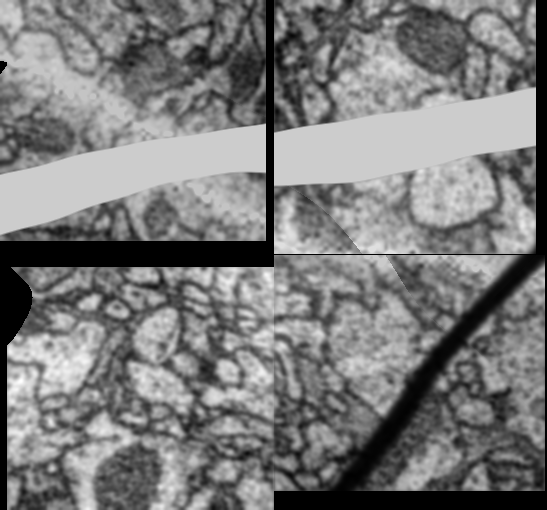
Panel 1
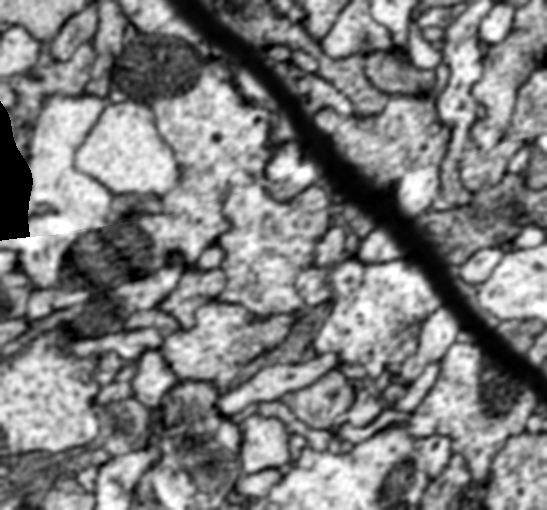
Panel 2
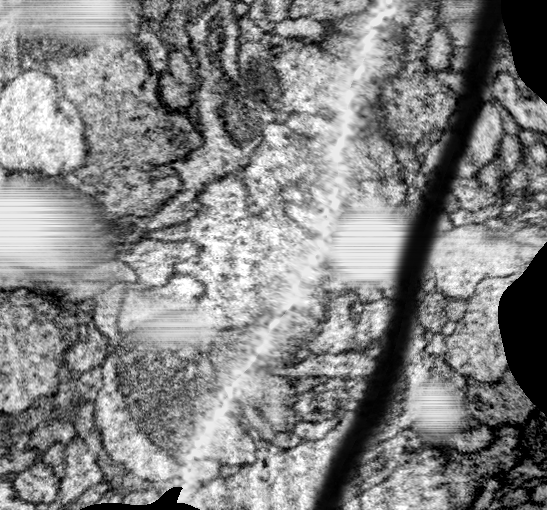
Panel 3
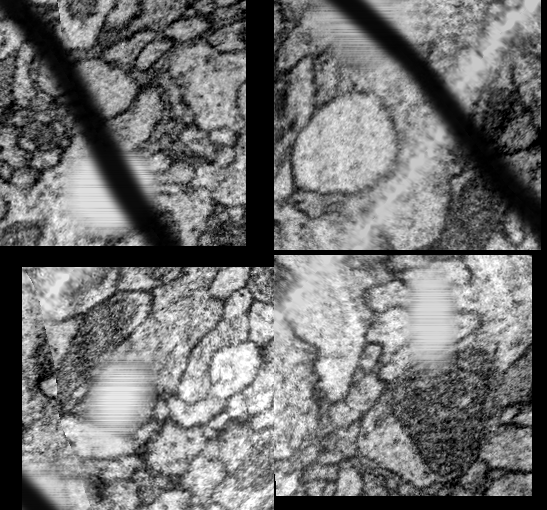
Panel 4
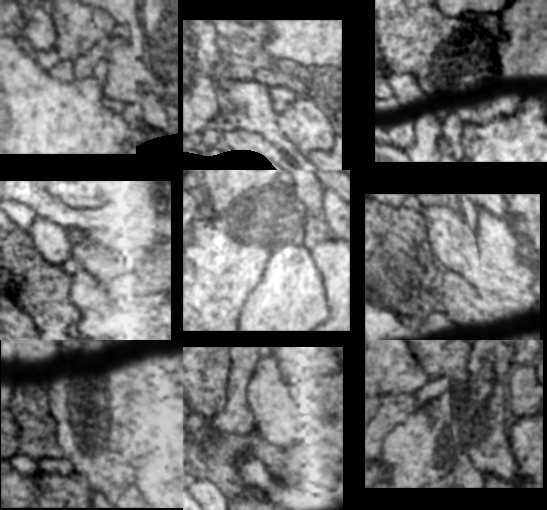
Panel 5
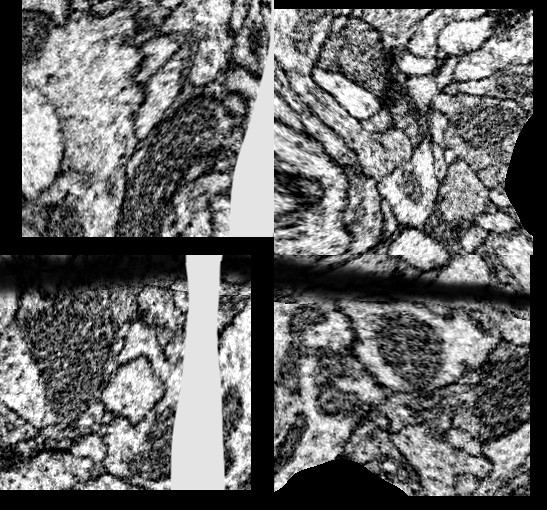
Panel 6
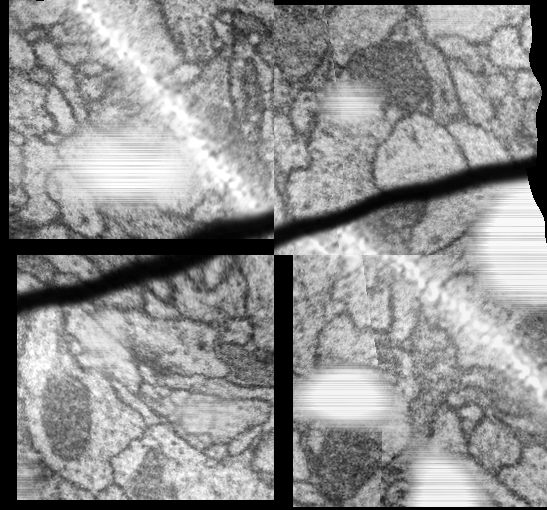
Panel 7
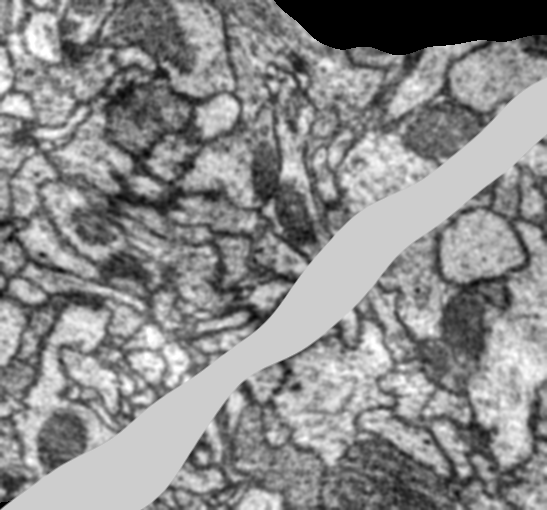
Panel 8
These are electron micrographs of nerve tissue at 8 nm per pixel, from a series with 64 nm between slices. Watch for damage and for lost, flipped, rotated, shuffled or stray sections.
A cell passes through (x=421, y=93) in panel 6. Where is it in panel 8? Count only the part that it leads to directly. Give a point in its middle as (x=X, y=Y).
(x=86, y=158)

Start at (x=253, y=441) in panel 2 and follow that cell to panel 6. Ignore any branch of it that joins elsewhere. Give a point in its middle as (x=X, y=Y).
(x=133, y=389)

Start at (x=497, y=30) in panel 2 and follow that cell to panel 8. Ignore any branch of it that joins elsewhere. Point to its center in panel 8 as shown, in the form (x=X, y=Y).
(x=42, y=30)

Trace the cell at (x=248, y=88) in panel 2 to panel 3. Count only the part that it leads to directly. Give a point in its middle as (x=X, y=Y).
(x=175, y=88)

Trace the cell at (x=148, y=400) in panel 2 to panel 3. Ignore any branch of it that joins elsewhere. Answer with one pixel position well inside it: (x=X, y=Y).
(x=105, y=319)

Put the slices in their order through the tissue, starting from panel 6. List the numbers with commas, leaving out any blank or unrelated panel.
6, 4, 1, 8, 3, 7, 5, 2

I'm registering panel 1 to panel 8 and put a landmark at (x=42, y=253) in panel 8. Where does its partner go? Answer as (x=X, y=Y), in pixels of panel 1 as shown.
(x=132, y=272)

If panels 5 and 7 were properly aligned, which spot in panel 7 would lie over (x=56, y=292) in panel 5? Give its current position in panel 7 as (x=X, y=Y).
(x=30, y=104)

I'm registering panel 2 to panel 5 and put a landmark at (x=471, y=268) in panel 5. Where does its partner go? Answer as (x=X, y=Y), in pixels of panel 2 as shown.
(x=288, y=184)

